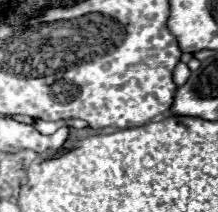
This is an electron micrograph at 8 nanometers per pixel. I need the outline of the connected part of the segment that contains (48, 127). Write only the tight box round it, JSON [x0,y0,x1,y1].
[34,121,72,135]

